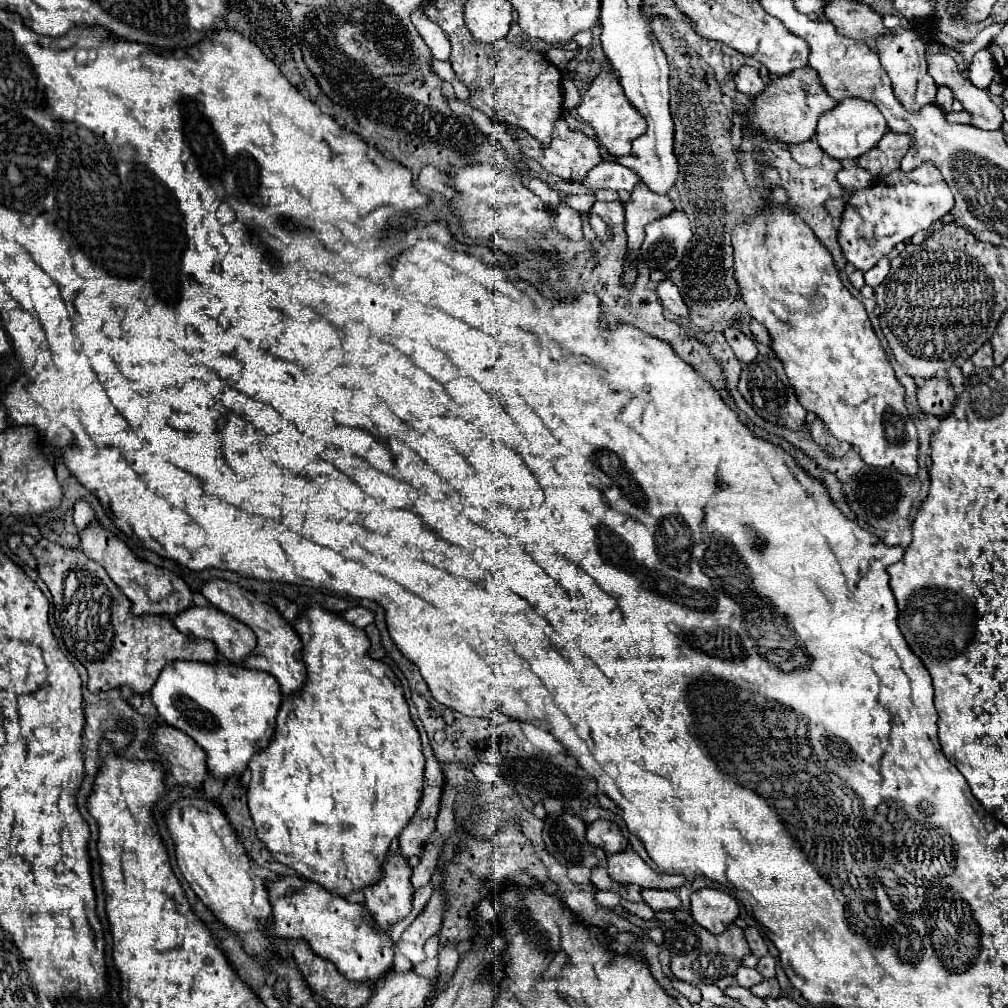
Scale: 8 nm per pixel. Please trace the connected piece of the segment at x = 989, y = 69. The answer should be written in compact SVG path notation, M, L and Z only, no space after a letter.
M986 48L978 50L974 54L974 60L972 60L972 66L970 66L970 72L968 72L970 82L974 86L986 90L990 86L994 74L996 74L996 62L994 62L990 50L986 50Z

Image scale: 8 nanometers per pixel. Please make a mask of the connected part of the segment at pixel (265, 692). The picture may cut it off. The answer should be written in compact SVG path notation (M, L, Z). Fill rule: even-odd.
M192 660L168 662L152 686L150 696L164 722L182 730L206 750L214 778L242 774L260 744L262 748L268 746L282 702L280 686L272 674L236 666L228 660L210 664Z

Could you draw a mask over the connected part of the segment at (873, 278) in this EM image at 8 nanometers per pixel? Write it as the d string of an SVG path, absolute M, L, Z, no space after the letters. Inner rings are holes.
M882 258L874 268L870 268L868 272L864 272L864 280L866 280L866 284L872 286L872 288L880 286L882 280L886 278L888 270L890 270L890 260L888 260L888 258Z

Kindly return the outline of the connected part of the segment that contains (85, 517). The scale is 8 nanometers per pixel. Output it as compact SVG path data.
M78 500L74 504L74 522L76 522L78 530L84 530L92 520L94 520L94 510L90 508L90 504L84 500Z

